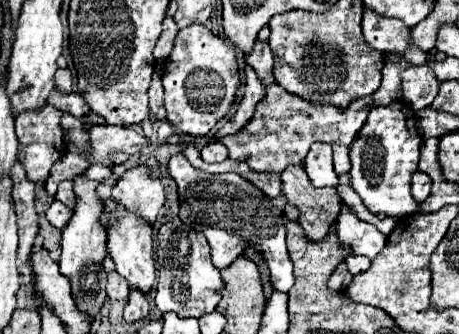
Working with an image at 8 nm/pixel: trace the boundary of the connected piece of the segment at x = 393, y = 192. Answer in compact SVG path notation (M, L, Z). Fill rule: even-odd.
M392 102L386 108L370 110L366 124L350 148L352 170L348 176L350 186L360 194L364 206L372 210L372 214L404 218L418 210L418 204L410 194L410 178L418 170L420 144L422 138L418 136L414 112L404 102Z

